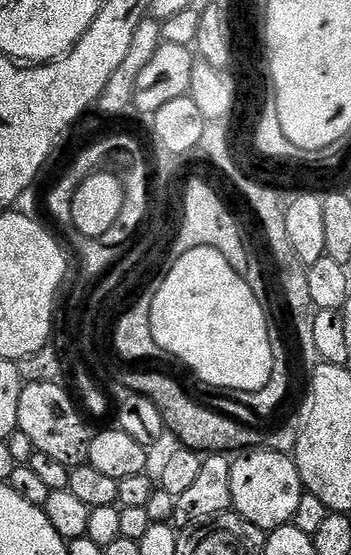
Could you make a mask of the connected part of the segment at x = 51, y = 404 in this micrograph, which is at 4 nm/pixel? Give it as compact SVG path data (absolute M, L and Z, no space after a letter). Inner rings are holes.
M56 382L25 383L22 394L18 398L16 427L22 434L27 434L35 451L55 458L58 462L62 462L62 466L71 470L88 463L88 451L93 433L88 432L87 422L89 423L89 421L82 415L73 393L71 391L68 393L66 389L59 388L59 386L60 384ZM71 395L74 401L72 401Z

